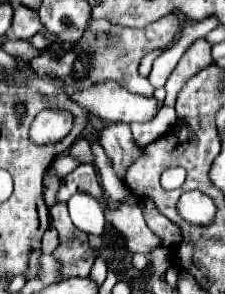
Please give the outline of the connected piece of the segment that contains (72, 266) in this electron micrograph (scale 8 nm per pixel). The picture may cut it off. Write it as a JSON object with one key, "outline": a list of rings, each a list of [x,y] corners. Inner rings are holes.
{"outline":[[[66,204],[52,206],[52,226],[58,230],[58,248],[52,256],[60,262],[60,276],[62,278],[84,278],[86,272],[92,268],[92,248],[88,246],[88,238],[82,230],[78,230],[66,210]]]}

